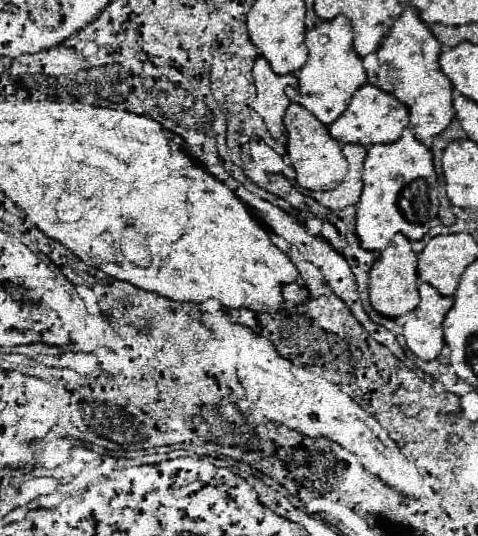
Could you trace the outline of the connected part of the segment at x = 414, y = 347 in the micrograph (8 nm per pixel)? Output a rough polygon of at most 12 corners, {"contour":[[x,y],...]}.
{"contour":[[418,285],[420,305],[404,315],[406,347],[424,361],[444,347],[452,297]]}

